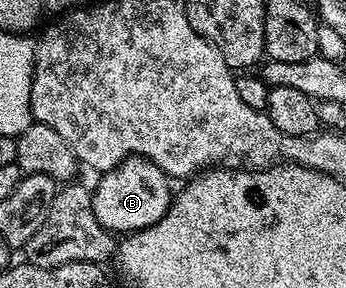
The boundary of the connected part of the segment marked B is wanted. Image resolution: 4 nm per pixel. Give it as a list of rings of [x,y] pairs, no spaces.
[[[127,157],[118,167],[103,174],[93,188],[92,206],[99,225],[116,235],[127,235],[152,226],[168,213],[174,196],[171,180],[153,161],[144,157]]]

